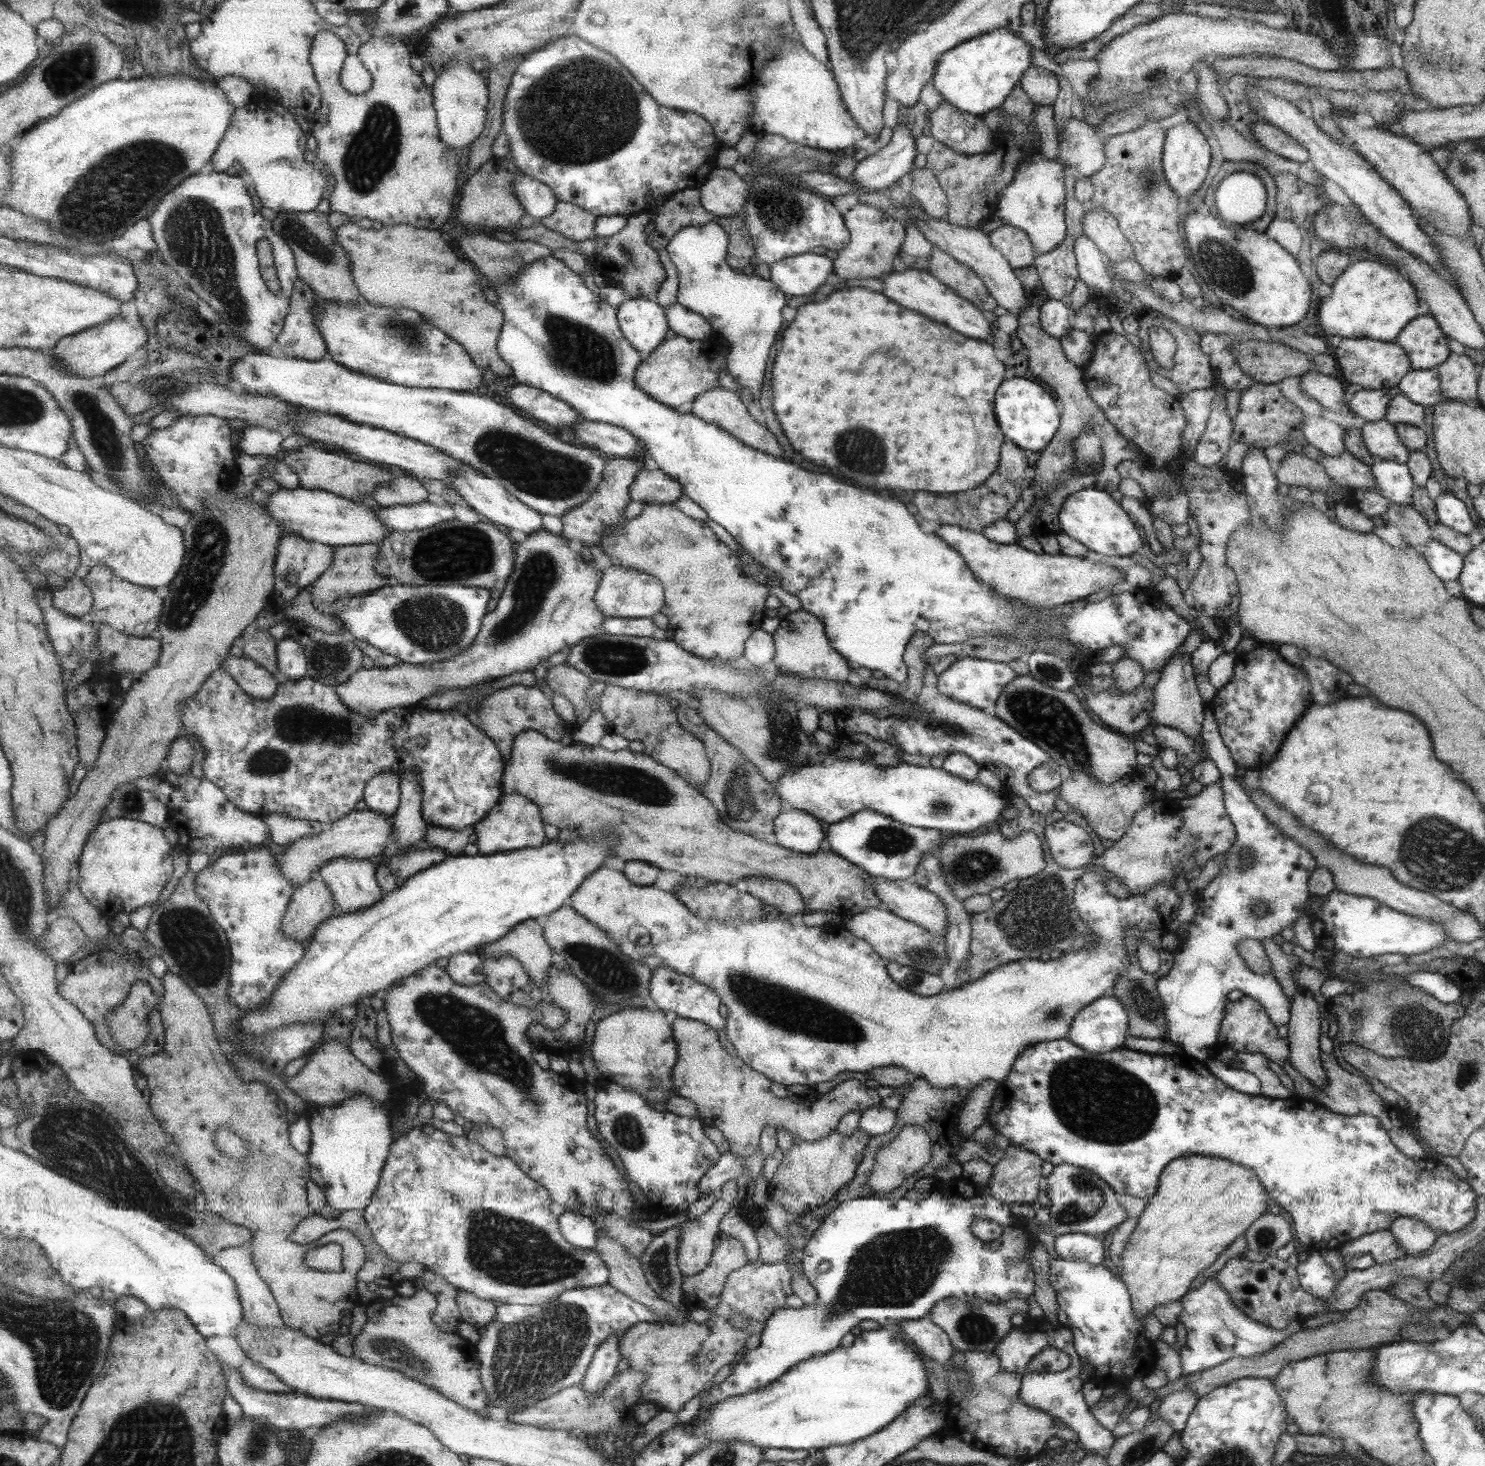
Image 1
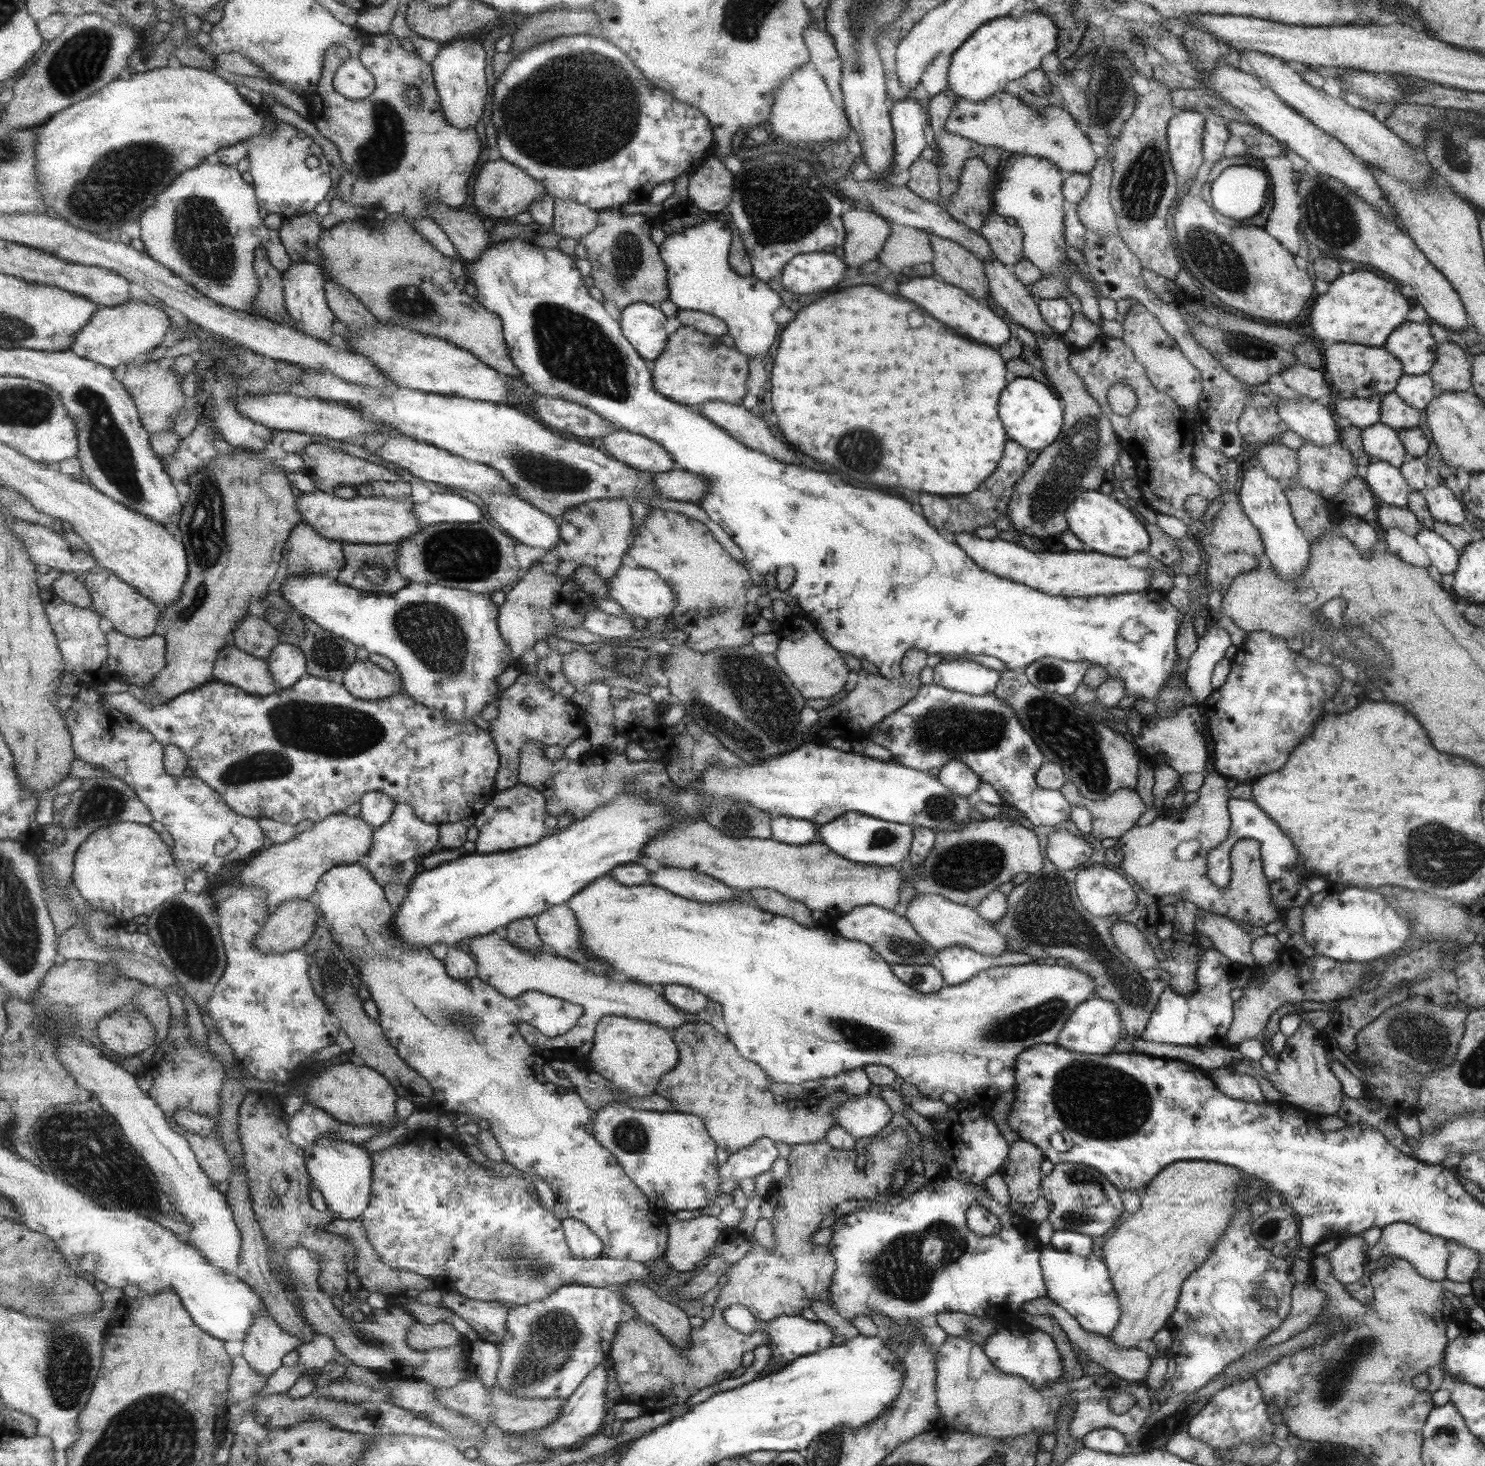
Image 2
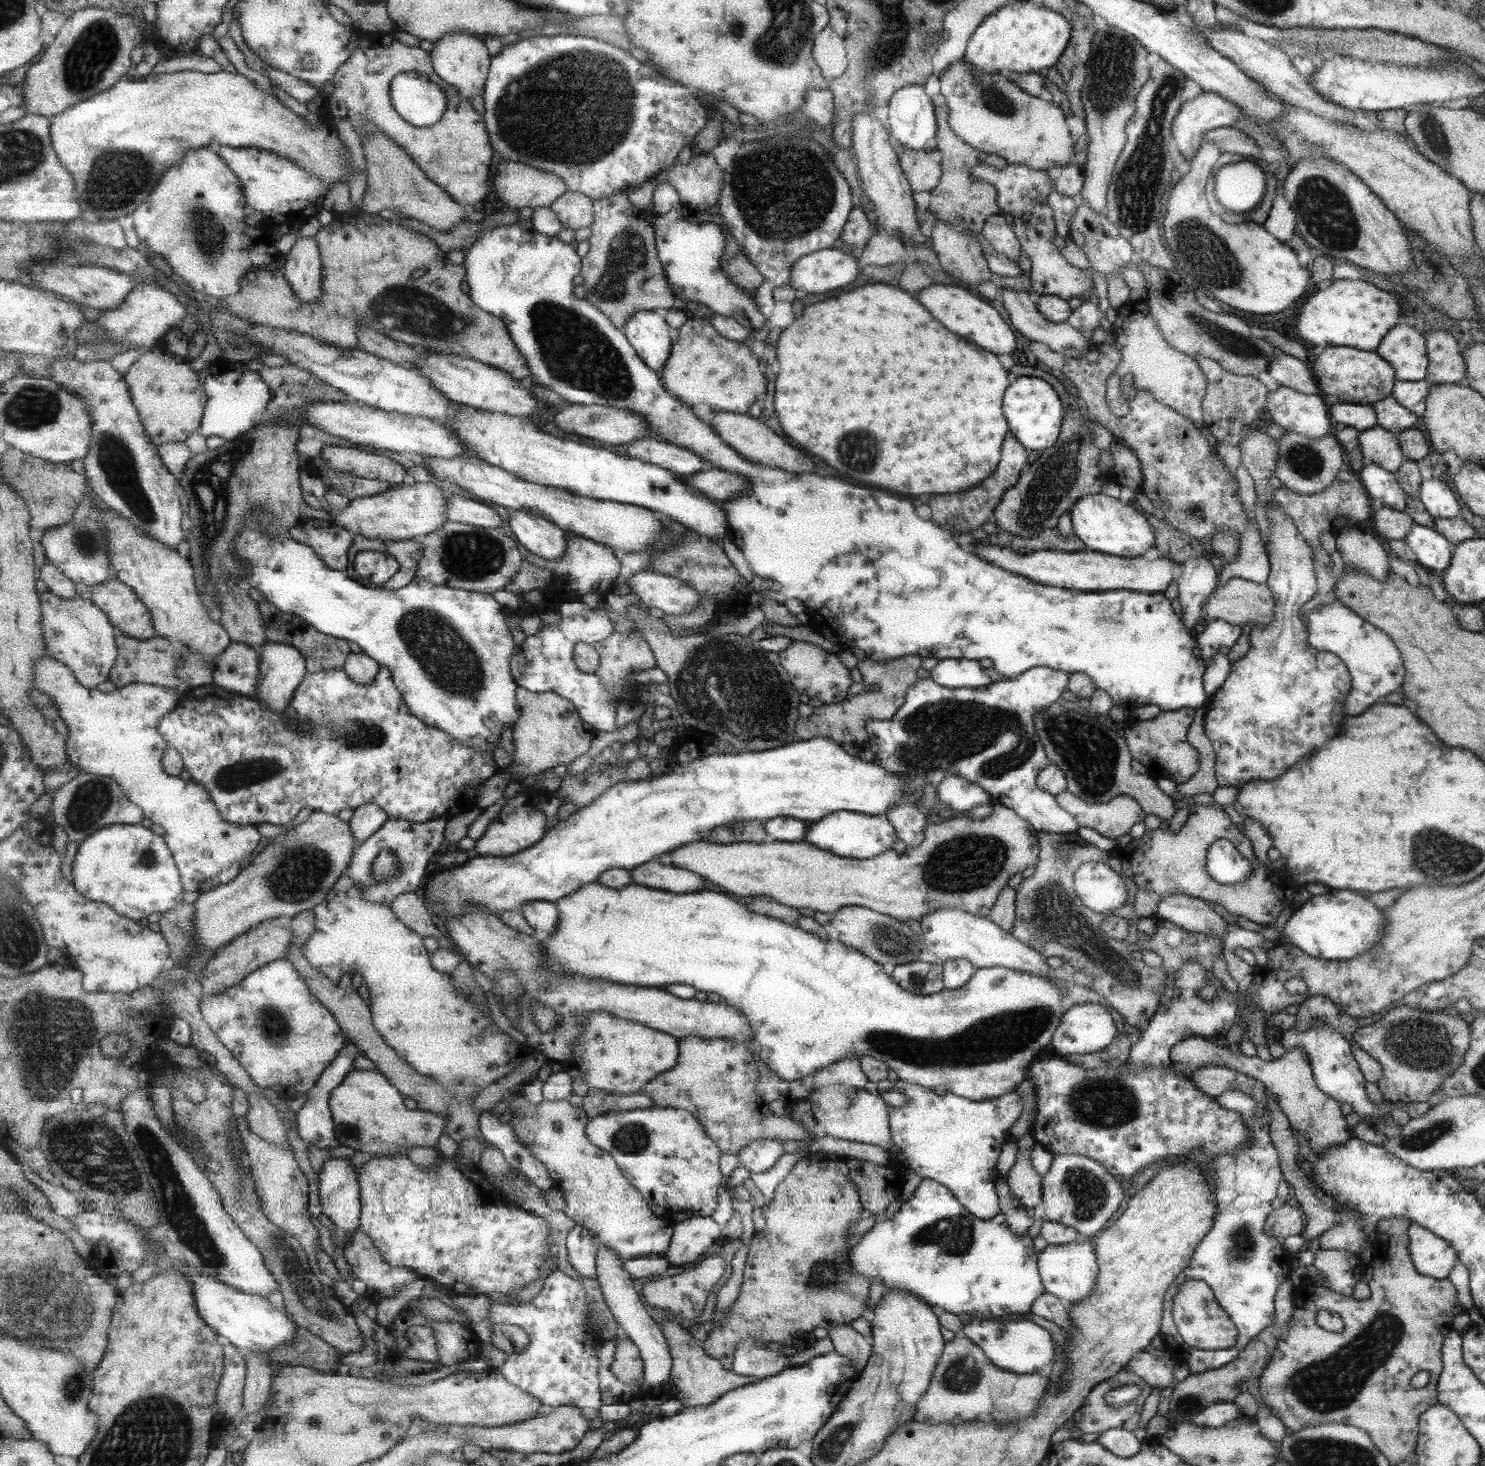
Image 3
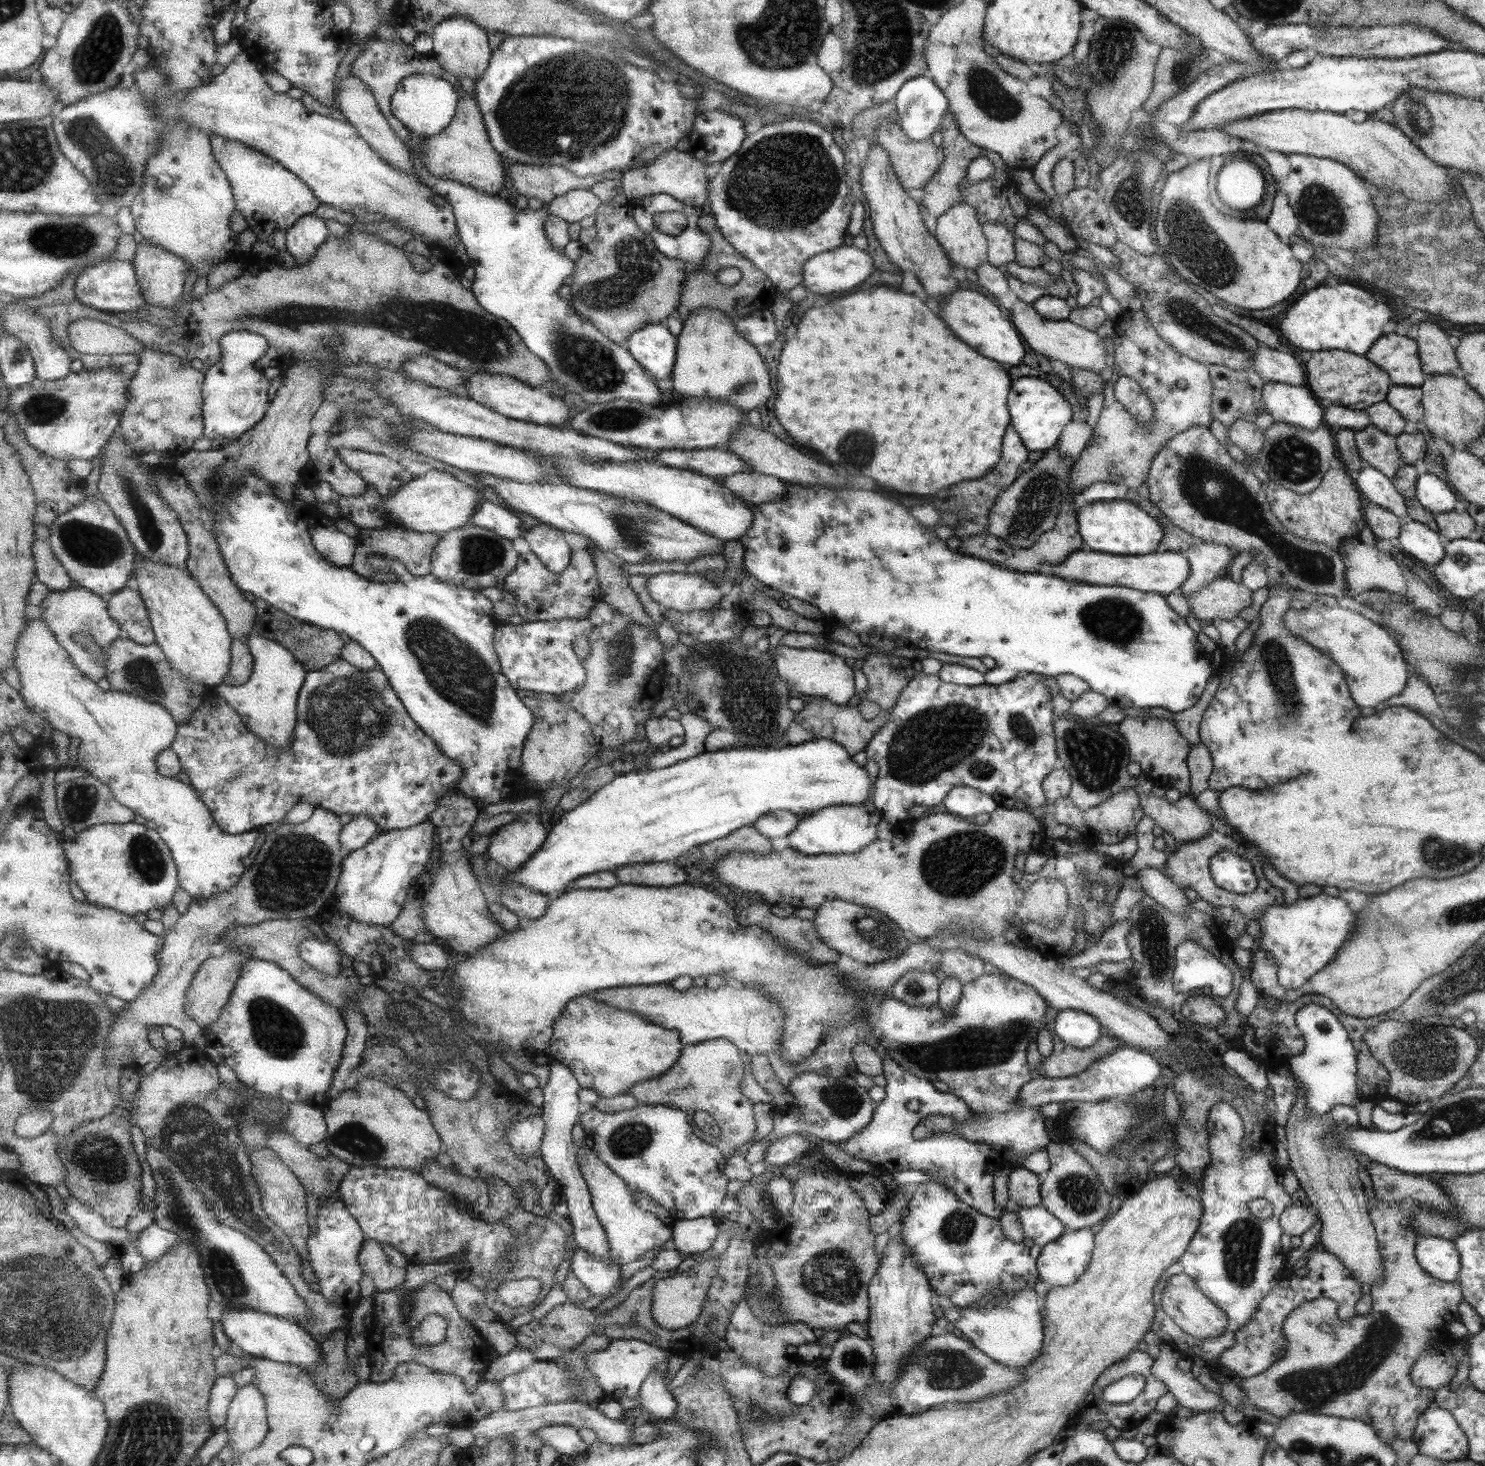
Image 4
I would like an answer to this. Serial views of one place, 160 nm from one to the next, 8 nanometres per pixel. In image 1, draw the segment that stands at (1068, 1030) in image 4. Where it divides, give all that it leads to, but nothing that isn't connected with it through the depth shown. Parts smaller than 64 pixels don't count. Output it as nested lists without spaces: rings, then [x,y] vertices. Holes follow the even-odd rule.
[[[1108,993],[1080,1010],[1065,1039],[1091,1053],[1121,1048],[1127,1032],[1127,1015],[1123,1002]]]

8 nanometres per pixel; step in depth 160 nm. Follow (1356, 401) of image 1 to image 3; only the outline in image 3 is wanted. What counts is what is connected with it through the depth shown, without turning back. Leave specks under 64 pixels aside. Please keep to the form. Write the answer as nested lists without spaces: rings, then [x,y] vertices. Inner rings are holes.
[[[1335,403],[1328,407],[1328,413],[1335,422],[1350,426],[1358,432],[1368,430],[1376,425],[1376,414],[1372,405]]]

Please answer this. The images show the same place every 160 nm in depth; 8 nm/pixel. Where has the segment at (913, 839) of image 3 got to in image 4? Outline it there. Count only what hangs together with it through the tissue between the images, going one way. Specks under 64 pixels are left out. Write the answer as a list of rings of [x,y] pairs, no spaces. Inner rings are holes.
[[[917,672],[914,677],[903,687],[898,699],[894,702],[891,709],[891,714],[887,722],[882,728],[877,728],[873,736],[866,743],[864,753],[866,758],[877,763],[879,771],[876,774],[875,782],[870,802],[879,813],[879,816],[885,822],[895,826],[901,824],[906,817],[907,809],[912,806],[921,805],[925,807],[938,805],[943,801],[951,789],[955,786],[971,788],[989,796],[998,807],[1007,810],[1026,811],[1031,814],[1031,811],[1037,811],[1045,805],[1045,792],[1042,790],[1043,780],[1053,771],[1053,762],[1057,760],[1057,751],[1054,747],[1054,731],[1053,731],[1053,712],[1051,712],[1051,694],[1047,691],[1047,687],[1041,681],[1041,677],[1035,673],[1026,673],[1022,677],[1016,676],[1013,680],[1006,683],[998,684],[997,686],[988,685],[984,682],[977,686],[961,686],[943,682],[936,675],[927,675],[922,672]]]

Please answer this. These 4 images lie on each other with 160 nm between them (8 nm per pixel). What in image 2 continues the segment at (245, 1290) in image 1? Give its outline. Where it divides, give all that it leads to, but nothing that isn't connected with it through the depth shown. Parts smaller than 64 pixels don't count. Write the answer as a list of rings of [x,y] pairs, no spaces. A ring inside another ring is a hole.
[[[265,1305],[247,1333],[242,1355],[255,1370],[269,1378],[283,1366],[283,1358],[300,1344],[301,1339],[283,1330]]]

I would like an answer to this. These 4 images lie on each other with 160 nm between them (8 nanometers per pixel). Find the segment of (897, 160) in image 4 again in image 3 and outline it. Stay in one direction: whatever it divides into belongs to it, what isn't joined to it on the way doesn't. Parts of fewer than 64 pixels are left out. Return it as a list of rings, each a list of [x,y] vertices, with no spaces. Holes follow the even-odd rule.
[[[900,149],[899,162],[902,163],[902,173],[906,175],[915,192],[931,191],[937,186],[939,174],[939,162],[933,162],[929,158],[929,152],[923,150]]]

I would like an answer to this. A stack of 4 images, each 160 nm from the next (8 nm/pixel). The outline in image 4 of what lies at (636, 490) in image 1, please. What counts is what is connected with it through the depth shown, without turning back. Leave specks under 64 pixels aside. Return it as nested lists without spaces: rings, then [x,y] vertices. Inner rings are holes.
[[[736,472],[719,478],[722,486],[737,498],[748,504],[758,505],[763,502],[777,501],[786,495],[788,483],[774,476],[765,476],[756,472]]]

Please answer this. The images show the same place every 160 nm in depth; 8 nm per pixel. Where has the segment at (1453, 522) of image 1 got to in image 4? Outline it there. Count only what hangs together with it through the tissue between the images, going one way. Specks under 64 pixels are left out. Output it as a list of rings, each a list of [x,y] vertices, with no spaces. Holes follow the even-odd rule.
[[[1427,471],[1416,475],[1414,498],[1432,514],[1434,512],[1451,512],[1453,504],[1455,504],[1455,494],[1451,490],[1447,490],[1447,484]]]

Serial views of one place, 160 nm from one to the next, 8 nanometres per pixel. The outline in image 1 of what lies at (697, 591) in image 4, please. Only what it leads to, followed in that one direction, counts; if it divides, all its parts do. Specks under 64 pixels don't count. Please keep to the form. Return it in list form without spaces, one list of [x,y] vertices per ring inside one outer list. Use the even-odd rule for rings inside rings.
[[[612,564],[603,570],[602,585],[596,594],[599,610],[606,617],[642,619],[655,616],[661,612],[665,604],[665,589],[657,577],[635,568],[627,568],[619,564]]]

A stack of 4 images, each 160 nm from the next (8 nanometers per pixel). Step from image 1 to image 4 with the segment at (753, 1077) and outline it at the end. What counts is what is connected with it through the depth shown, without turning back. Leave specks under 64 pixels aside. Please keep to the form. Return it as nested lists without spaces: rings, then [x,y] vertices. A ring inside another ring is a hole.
[[[713,1039],[686,1046],[677,1064],[665,1076],[635,1085],[630,1094],[641,1105],[663,1105],[687,1110],[692,1120],[698,1112],[706,1112],[719,1129],[715,1146],[723,1150],[723,1154],[729,1158],[750,1144],[755,1136],[752,1103],[739,1089],[744,1072],[745,1066],[738,1048],[728,1040]]]

